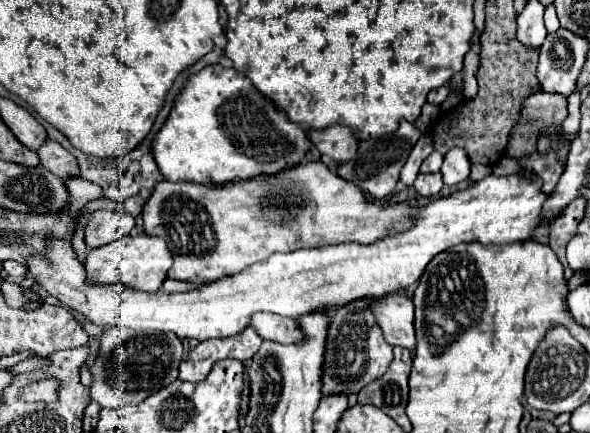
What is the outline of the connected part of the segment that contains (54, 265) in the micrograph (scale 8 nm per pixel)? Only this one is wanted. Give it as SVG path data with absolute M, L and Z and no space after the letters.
M511 174L511 176L487 176L479 182L469 184L463 190L457 190L449 196L429 202L427 206L413 212L413 224L403 232L389 232L387 236L371 242L371 244L325 244L317 248L295 250L289 254L273 254L271 258L253 264L251 268L235 274L219 278L217 282L199 286L191 292L181 294L167 294L167 292L141 292L129 288L125 284L89 284L85 266L79 262L71 242L61 238L47 238L45 252L33 254L27 258L25 266L27 272L33 274L35 282L47 290L53 298L57 298L63 306L79 312L89 322L97 326L125 326L133 330L149 330L149 332L173 332L179 340L195 338L195 340L209 340L209 338L229 338L241 334L247 326L251 326L251 316L255 312L271 312L289 318L301 318L305 314L313 314L319 310L333 310L337 306L345 306L359 298L371 296L385 296L397 290L409 288L419 276L425 272L425 266L439 254L445 252L461 242L479 242L479 244L509 244L527 240L533 230L539 226L541 206L545 196L541 194L541 182L535 176L525 174Z

